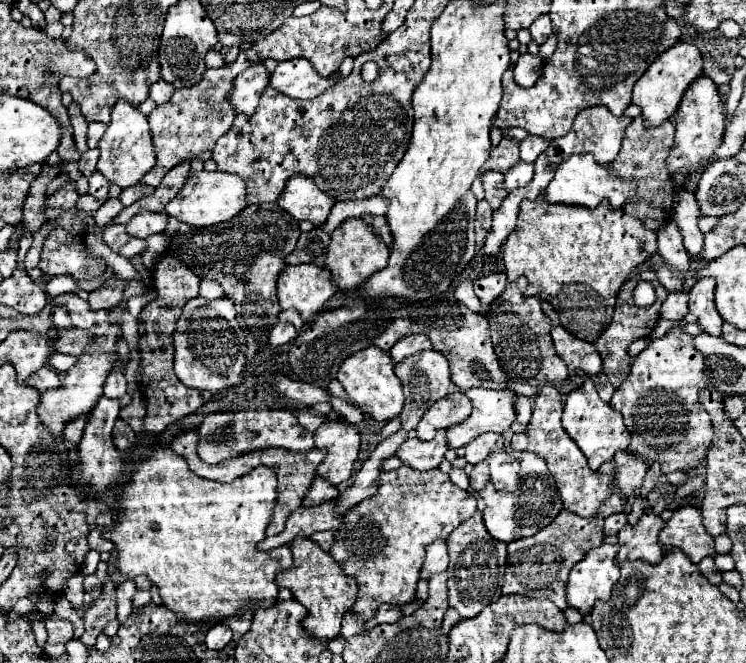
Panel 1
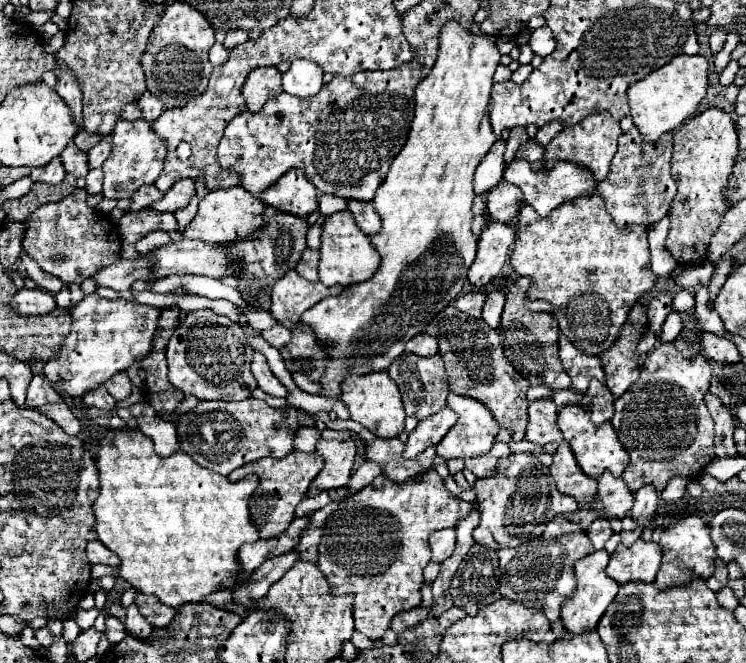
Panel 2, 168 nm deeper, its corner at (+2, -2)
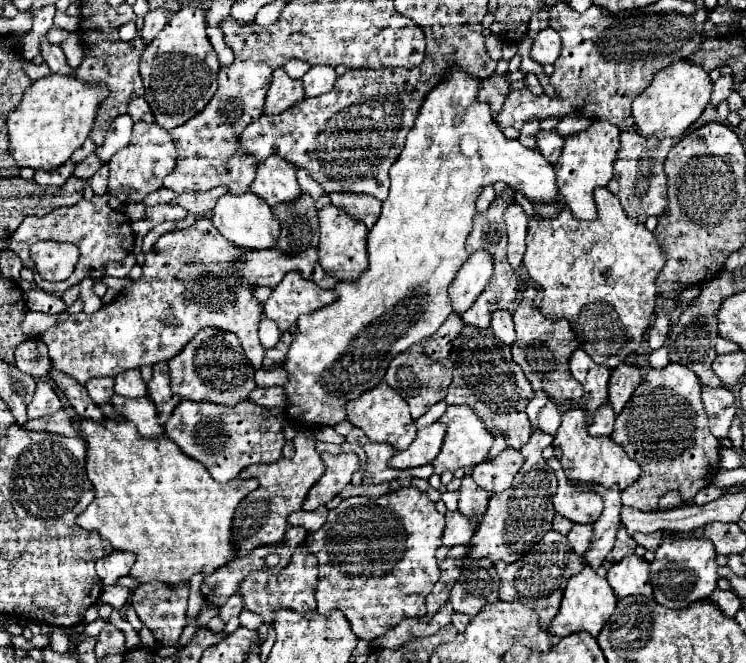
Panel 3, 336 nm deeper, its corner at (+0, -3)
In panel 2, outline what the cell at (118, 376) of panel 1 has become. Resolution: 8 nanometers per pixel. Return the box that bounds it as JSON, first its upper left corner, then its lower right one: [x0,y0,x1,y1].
[104,373,132,401]

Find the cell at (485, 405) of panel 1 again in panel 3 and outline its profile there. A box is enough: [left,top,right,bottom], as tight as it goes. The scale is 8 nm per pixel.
[432,406,494,474]

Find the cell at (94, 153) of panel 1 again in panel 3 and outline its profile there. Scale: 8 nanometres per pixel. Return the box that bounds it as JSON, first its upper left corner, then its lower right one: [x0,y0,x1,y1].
[96,114,134,162]

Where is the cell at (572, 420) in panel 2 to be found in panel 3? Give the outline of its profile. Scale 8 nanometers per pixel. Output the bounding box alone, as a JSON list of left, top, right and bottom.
[552,408,640,490]

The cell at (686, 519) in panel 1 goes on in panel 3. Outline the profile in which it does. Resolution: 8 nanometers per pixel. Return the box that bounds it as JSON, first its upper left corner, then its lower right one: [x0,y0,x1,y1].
[650,538,718,610]

